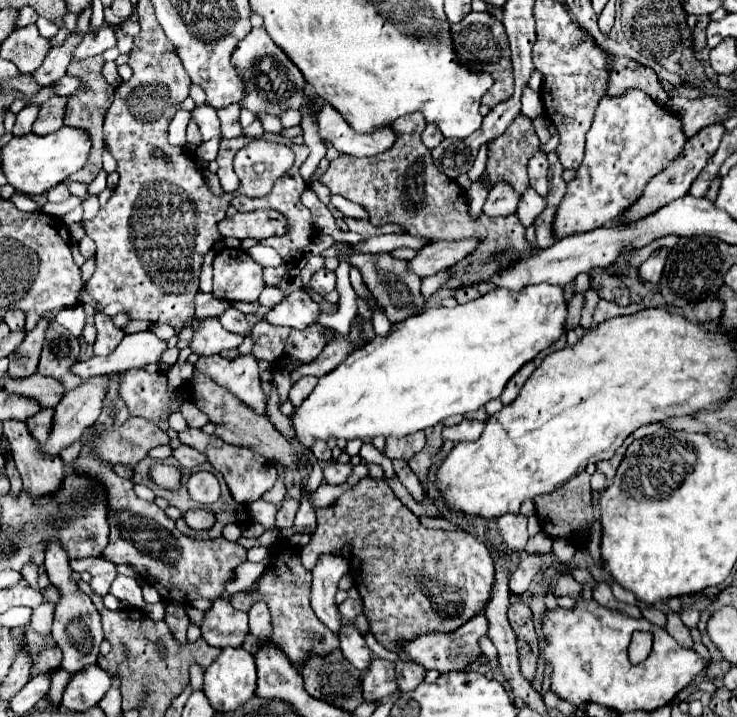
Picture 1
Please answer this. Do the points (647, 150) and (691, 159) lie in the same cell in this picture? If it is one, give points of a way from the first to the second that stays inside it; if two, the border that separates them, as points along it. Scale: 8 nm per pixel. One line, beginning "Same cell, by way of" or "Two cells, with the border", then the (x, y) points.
Two cells, with the border (615, 223), (631, 205), (634, 205), (639, 200), (647, 183), (653, 177), (659, 175), (661, 171), (664, 171), (671, 163), (679, 159), (690, 138)

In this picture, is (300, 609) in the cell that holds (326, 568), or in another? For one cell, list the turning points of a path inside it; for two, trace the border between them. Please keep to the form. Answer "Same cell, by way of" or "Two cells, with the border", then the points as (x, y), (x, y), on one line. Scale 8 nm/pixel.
Two cells, with the border (310, 570), (310, 574), (312, 574), (312, 587), (310, 590), (311, 607), (315, 615), (320, 619), (320, 622), (325, 623), (335, 635), (339, 636)

